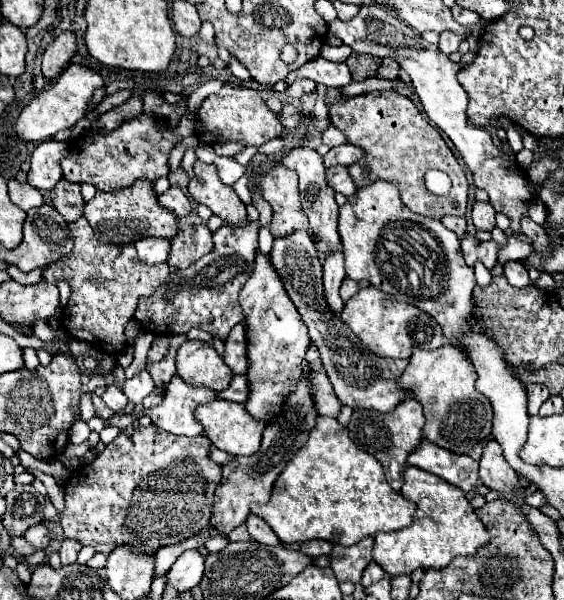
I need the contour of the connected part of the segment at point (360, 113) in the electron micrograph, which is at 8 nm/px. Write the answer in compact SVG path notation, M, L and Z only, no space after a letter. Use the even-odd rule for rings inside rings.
M396 90L366 92L348 100L336 100L330 104L328 118L336 126L348 144L356 144L364 150L364 156L348 166L350 178L356 188L364 188L374 180L386 180L400 190L402 202L416 214L440 220L442 216L464 216L468 198L468 180L464 168L458 164L442 136L420 114L416 104ZM430 168L446 172L452 180L452 190L446 196L434 196L424 186L424 174Z

